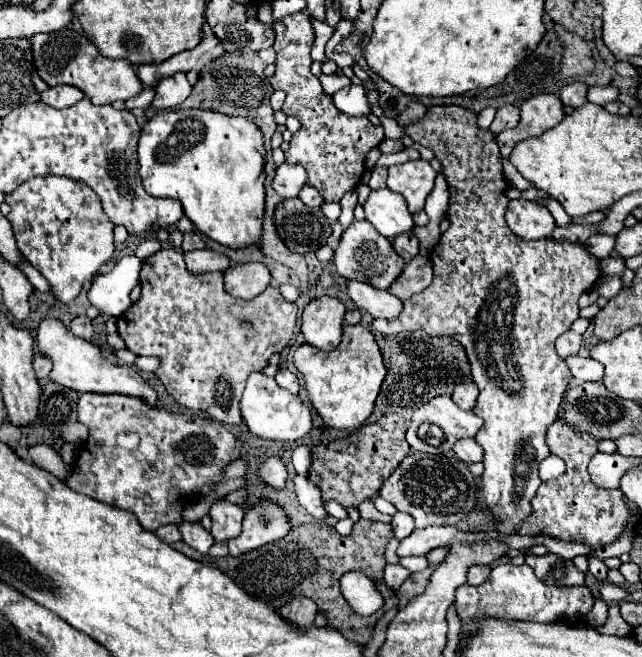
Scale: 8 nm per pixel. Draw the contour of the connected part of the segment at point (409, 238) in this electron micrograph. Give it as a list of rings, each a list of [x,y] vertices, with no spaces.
[[[413,231],[399,233],[391,243],[393,243],[393,249],[395,249],[405,261],[411,261],[411,259],[419,253],[419,239],[415,237]]]

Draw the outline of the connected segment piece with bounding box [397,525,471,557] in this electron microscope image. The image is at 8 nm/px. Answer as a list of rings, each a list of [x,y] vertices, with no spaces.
[[[429,525],[423,529],[415,529],[409,537],[405,537],[397,549],[397,555],[427,555],[431,549],[445,547],[453,539],[471,539],[471,533],[463,533],[457,527],[449,525]]]

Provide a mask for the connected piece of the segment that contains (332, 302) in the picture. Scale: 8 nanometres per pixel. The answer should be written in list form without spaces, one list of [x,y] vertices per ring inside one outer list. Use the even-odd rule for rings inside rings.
[[[317,297],[303,309],[301,331],[305,341],[321,351],[333,351],[341,343],[345,305],[335,297]]]

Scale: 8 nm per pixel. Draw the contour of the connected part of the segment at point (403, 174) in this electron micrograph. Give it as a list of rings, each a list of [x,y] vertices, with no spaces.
[[[423,159],[407,161],[403,165],[389,167],[387,187],[403,195],[411,215],[415,215],[425,207],[425,199],[433,191],[433,185],[435,185],[435,177],[437,173],[429,165],[429,161],[423,161]]]

